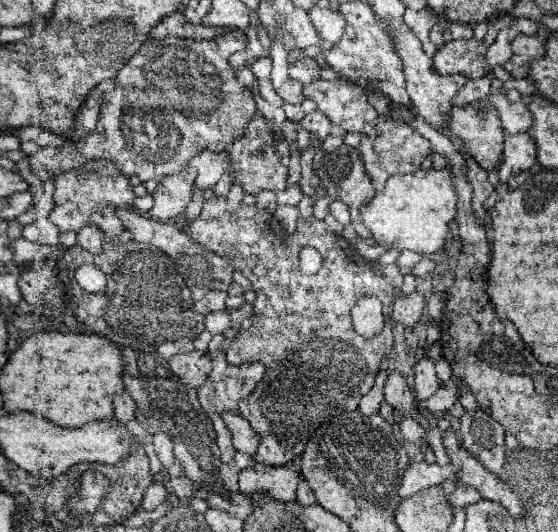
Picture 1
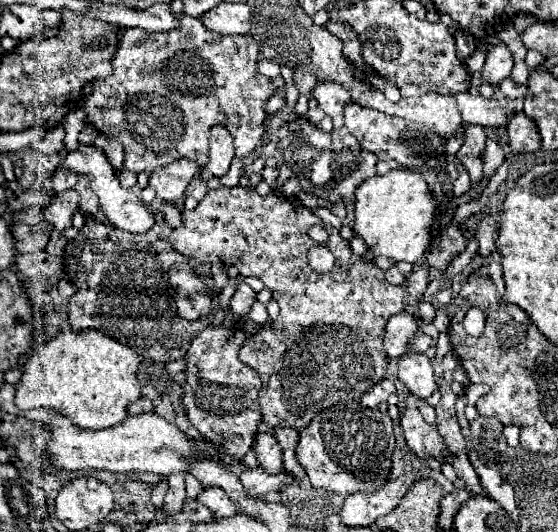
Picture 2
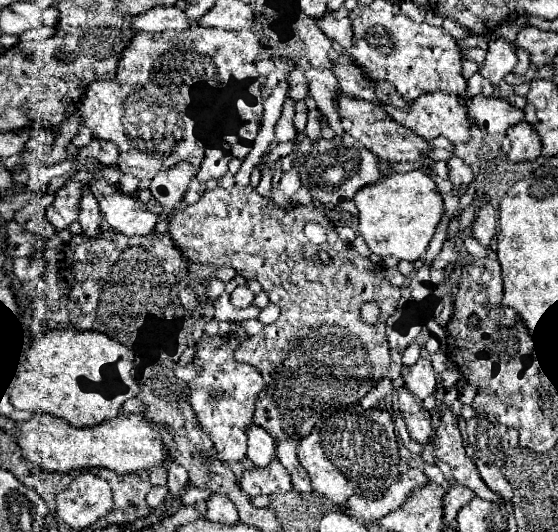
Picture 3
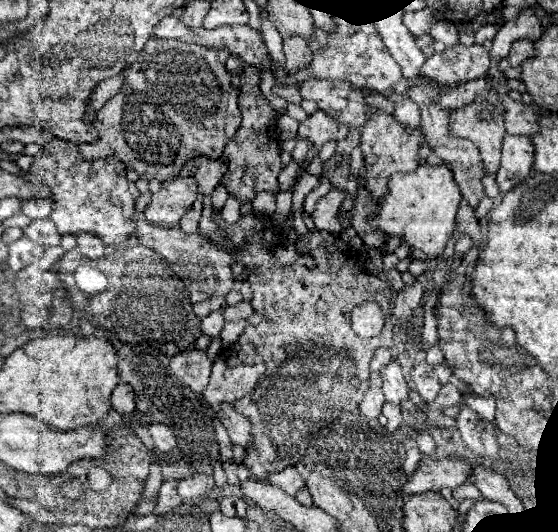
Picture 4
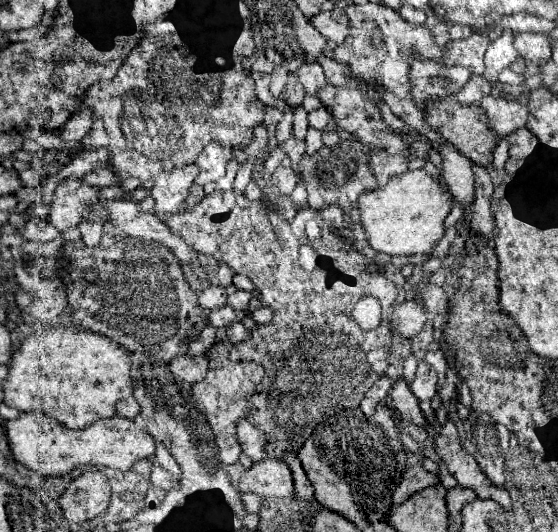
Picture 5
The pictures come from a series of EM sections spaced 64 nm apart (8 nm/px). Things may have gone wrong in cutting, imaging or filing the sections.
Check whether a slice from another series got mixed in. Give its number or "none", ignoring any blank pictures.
none

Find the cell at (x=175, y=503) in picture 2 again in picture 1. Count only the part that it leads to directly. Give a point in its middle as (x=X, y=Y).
(x=163, y=443)

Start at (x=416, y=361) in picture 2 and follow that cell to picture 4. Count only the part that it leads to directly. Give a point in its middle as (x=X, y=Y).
(x=424, y=377)

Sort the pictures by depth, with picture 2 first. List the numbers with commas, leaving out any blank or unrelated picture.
2, 3, 5, 1, 4

